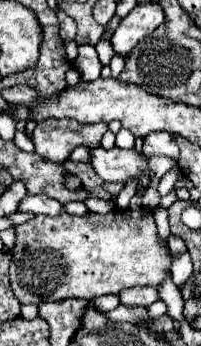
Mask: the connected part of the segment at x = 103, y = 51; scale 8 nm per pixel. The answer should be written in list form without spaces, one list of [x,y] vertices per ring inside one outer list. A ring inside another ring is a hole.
[[[100,40],[96,52],[98,52],[98,56],[100,56],[100,64],[102,64],[102,66],[108,66],[110,60],[112,60],[112,56],[114,56],[110,42],[108,40]]]

